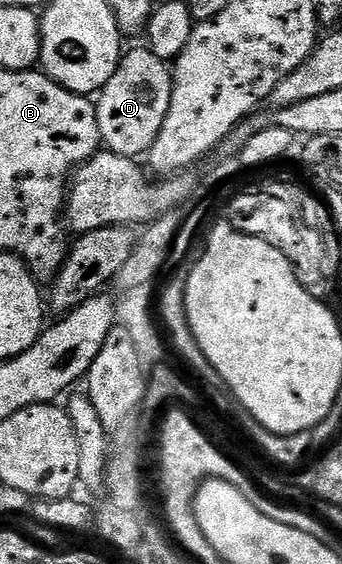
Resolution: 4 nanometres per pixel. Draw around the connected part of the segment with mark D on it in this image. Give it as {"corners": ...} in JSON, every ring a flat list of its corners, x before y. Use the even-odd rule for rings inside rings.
{"corners":[[149,48,141,49,134,50,131,54,130,51,123,53,122,63,116,68,112,80,108,80,108,84,96,98,98,127,105,149,111,150,113,154,132,159,137,159,138,154,145,155,156,140,156,136,164,124,164,116,168,116,170,97,174,91,171,67,160,61]]}

